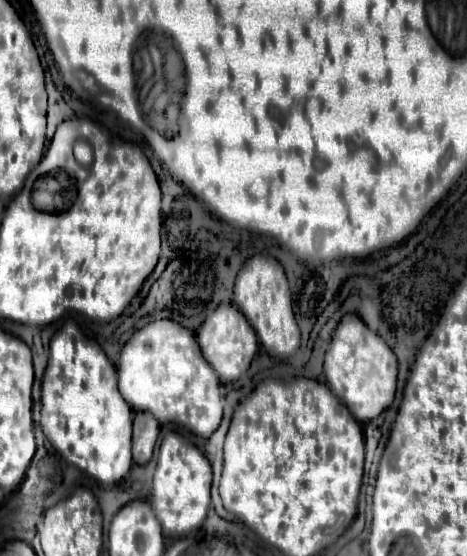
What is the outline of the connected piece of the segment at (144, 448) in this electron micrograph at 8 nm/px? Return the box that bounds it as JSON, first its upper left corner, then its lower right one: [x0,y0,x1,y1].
[132,413,158,465]

